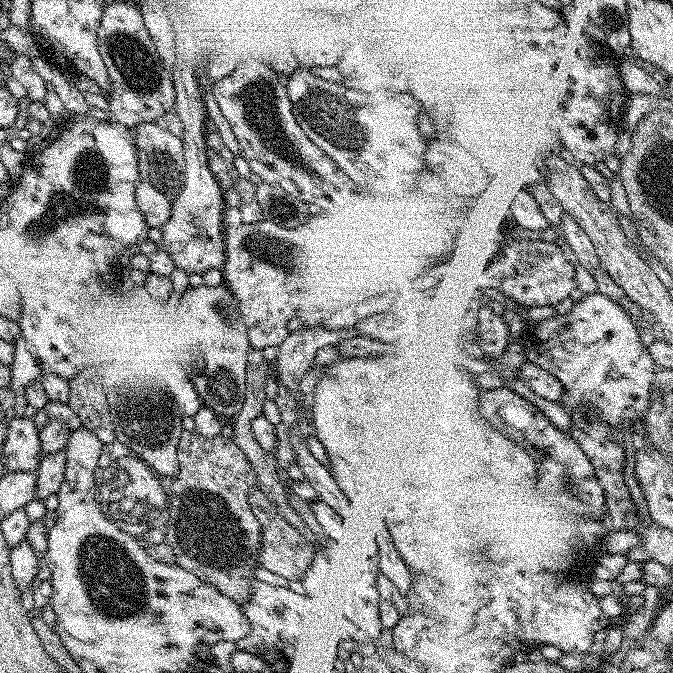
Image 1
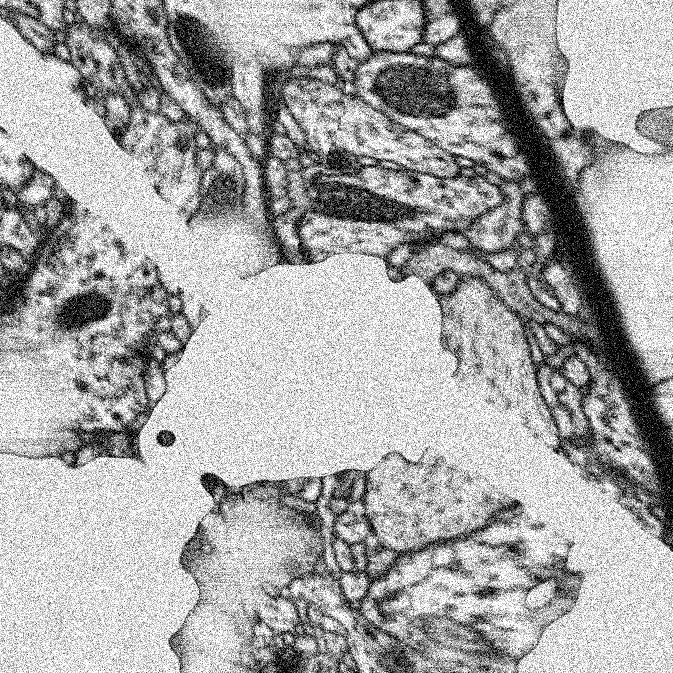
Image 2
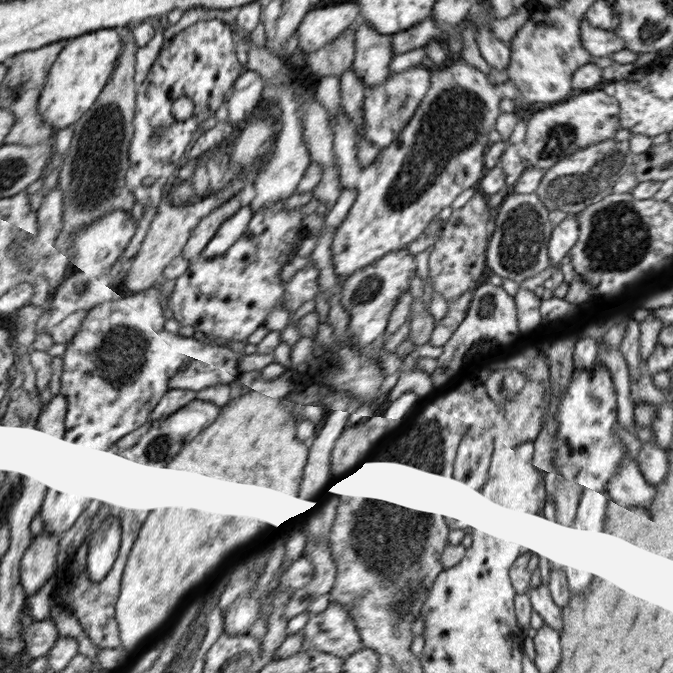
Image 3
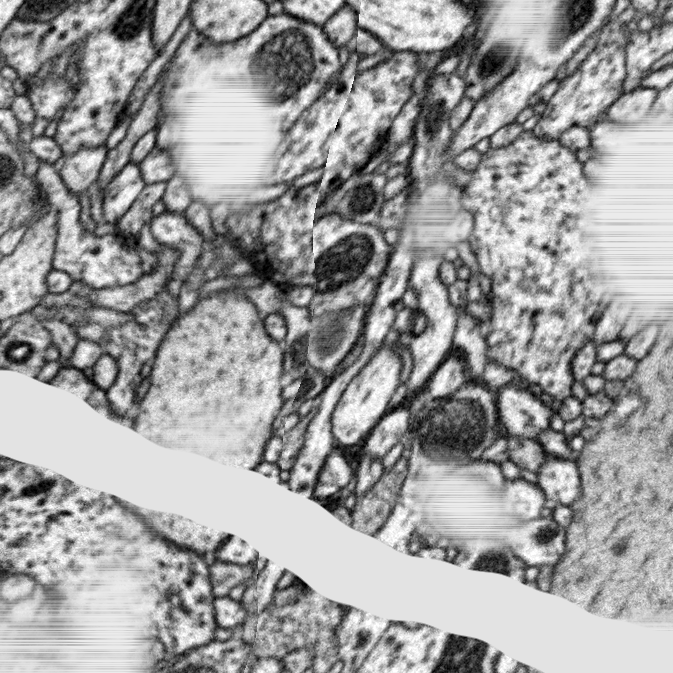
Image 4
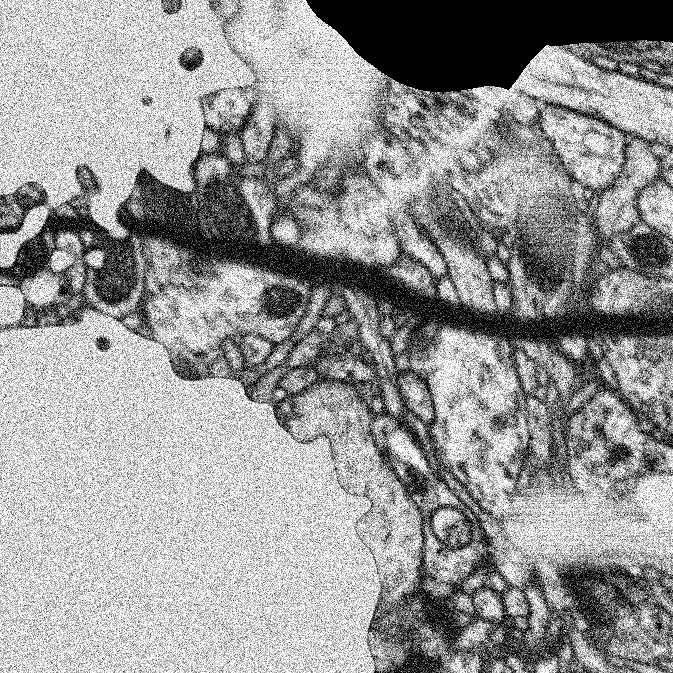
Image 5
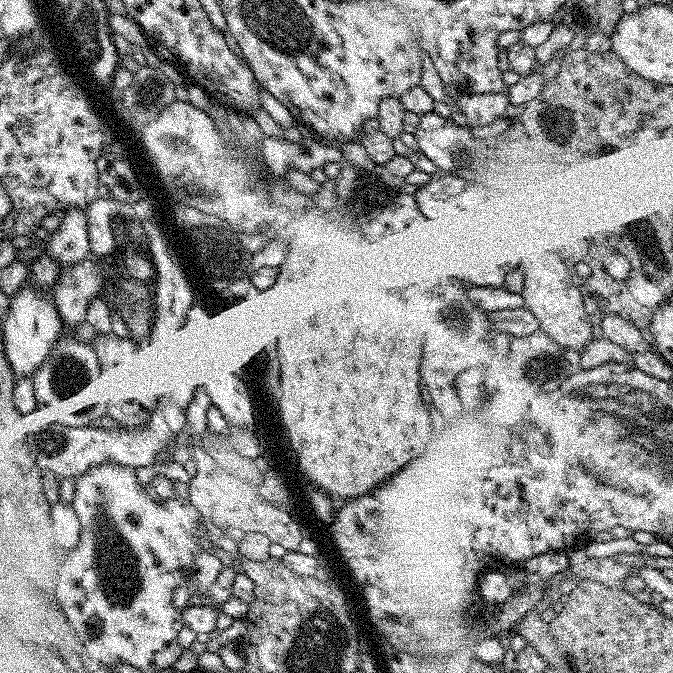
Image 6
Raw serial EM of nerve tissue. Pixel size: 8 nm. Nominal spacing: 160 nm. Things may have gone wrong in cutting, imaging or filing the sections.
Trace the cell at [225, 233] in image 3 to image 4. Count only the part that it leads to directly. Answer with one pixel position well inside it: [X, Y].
[119, 194]

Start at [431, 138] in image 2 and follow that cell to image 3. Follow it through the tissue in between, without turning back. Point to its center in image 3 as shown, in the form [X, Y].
[387, 108]

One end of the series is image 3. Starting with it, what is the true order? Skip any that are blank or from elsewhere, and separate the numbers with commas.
3, 5, 1, 2, 4, 6

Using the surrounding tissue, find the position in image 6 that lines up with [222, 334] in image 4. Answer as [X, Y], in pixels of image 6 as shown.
[343, 320]

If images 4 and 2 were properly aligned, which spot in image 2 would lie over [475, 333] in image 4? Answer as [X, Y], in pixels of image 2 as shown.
[160, 385]

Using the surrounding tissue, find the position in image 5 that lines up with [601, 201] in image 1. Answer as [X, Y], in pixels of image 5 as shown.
[492, 270]

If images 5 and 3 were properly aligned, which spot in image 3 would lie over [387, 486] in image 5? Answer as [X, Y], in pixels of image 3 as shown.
[181, 458]

